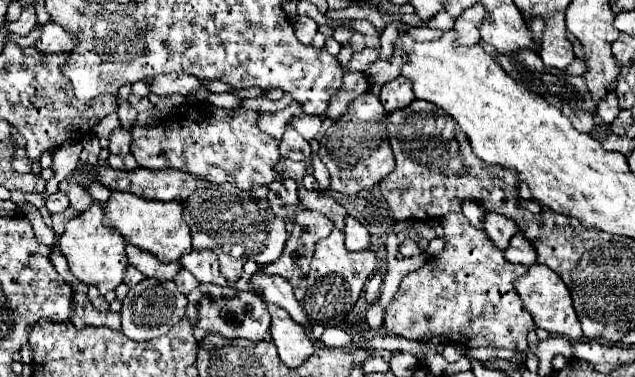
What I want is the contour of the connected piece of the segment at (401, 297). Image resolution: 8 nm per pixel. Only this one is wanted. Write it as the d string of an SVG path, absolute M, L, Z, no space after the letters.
M447 213L447 215L441 219L441 225L443 225L443 229L445 229L445 237L443 237L443 239L445 239L445 249L443 249L441 255L429 257L427 263L425 263L421 269L417 269L417 271L413 271L413 273L409 273L409 275L405 275L405 277L401 279L401 285L399 285L393 301L391 301L391 303L387 305L387 309L383 311L383 325L385 325L387 333L391 333L391 335L401 335L401 337L405 337L405 339L431 339L433 335L447 335L453 343L457 343L457 345L461 345L461 347L465 347L465 349L471 349L471 347L495 347L495 349L525 351L525 349L527 349L527 333L529 333L531 329L535 329L535 323L533 323L531 313L523 307L523 301L521 301L521 297L517 295L517 291L515 291L515 287L513 287L513 281L515 281L517 277L525 275L525 273L527 273L527 267L505 261L503 251L497 249L497 245L493 245L493 243L485 237L485 231L483 231L483 229L475 229L473 225L469 225L469 221L465 221L465 215L463 215L463 213Z

